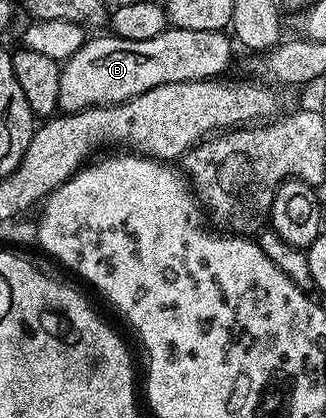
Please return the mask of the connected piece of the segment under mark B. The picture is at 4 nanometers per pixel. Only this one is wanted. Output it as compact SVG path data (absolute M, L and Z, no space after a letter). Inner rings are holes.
M168 28L153 40L125 40L114 36L88 37L73 56L61 66L59 110L77 114L94 106L111 106L115 102L133 100L149 88L178 82L206 82L218 79L231 62L233 42L222 30L197 32L189 28Z

